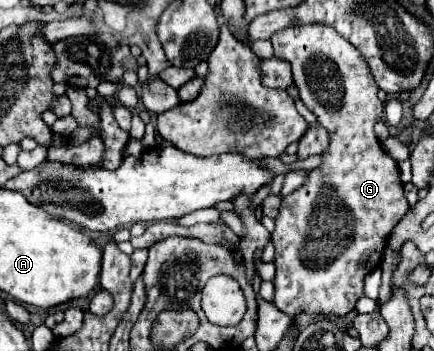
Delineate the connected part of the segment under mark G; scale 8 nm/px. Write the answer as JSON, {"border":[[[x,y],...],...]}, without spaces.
{"border":[[[325,25],[289,27],[273,33],[271,43],[275,57],[291,63],[293,85],[297,87],[301,101],[329,133],[329,147],[323,153],[321,165],[311,169],[305,183],[281,201],[281,209],[275,219],[275,231],[271,233],[277,267],[273,303],[287,315],[307,313],[313,319],[343,319],[355,309],[357,299],[363,295],[365,275],[379,267],[389,233],[409,211],[397,163],[383,151],[373,129],[377,119],[383,117],[383,103],[377,99],[379,89],[367,61],[363,61],[361,53],[347,45],[335,29]]]}

